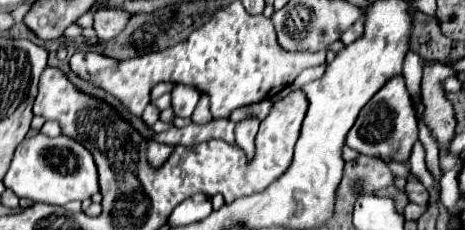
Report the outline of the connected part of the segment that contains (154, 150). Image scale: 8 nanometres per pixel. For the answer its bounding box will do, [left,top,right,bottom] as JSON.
[147,144,173,168]

